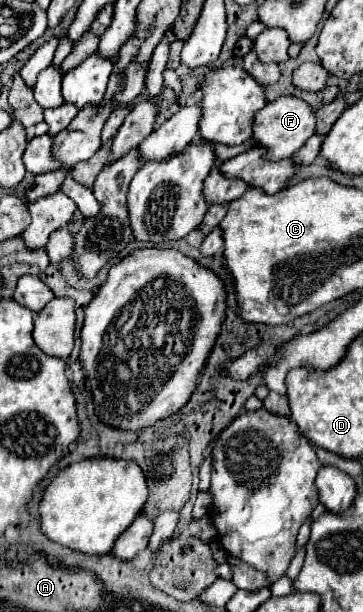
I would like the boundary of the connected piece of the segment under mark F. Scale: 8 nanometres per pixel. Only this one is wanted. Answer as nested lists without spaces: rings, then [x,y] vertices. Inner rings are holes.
[[[282,95],[276,101],[268,103],[258,115],[254,115],[254,139],[258,145],[268,149],[268,159],[280,161],[286,157],[292,157],[294,153],[300,151],[300,147],[314,135],[316,131],[316,115],[314,109],[292,95]]]

